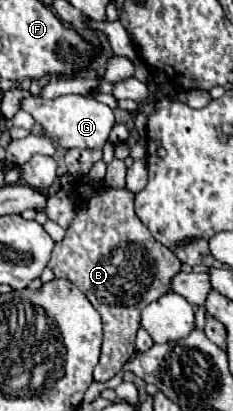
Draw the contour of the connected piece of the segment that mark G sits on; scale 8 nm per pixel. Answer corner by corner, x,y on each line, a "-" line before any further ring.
26,96
20,100
20,108
30,112
36,122
44,126
50,140
66,150
70,148
104,148
110,130
114,126
114,112
110,106
96,102
90,96
58,96
54,100
44,100
40,96

